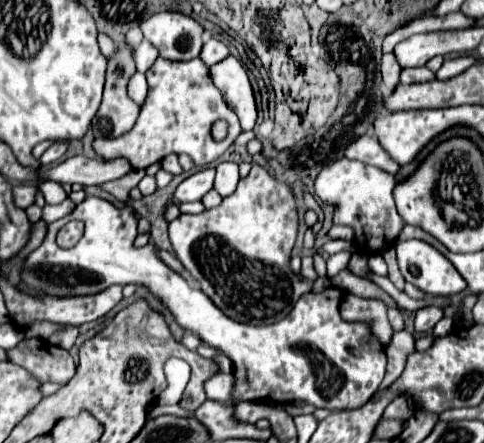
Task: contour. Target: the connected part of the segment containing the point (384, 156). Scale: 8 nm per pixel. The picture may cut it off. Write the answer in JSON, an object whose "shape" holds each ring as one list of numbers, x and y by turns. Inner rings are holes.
{"shape":[[360,135,354,141,350,141,344,147,344,157,352,159,352,161,362,161,362,163,376,165,376,167,380,167,388,173,398,171,398,163,392,161,388,157,388,153,380,147,380,143,374,137,368,137,368,135]]}

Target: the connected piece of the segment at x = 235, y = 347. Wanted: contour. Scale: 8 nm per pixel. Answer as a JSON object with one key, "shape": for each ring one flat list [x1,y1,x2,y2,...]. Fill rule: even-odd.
{"shape":[[86,197,76,209,66,215,60,221,54,221,46,229,46,237,42,245,32,251,26,257,26,265,22,269,22,279,30,287,34,287,38,293,54,295,54,297,70,297,70,295,90,295,98,293,110,285,126,285,126,283,136,283,136,285,146,285,154,295,162,299,162,303,172,311,176,321,190,331,196,331,200,339,210,345,220,349,230,357,234,363,234,397,238,401,262,401,270,399,276,403,286,403,286,401,306,401,314,407,324,407,324,409,356,409,368,401,368,397,374,395,378,389,380,381,384,379,386,373,386,353,384,345,378,341,378,337,372,335,372,327,364,321,360,323,350,323,344,321,338,313,340,297,342,291,338,287,328,287,322,293,306,293,294,309,286,315,286,319,264,325,264,327,254,327,254,325,244,325,238,321,232,321,224,317,224,313,194,285,190,285,186,279,182,279,178,273,174,273,170,267,166,267,158,255,154,253,154,243,136,249,132,243,136,239,136,219,134,219,134,209,130,205,116,209,110,201,100,199,100,197],[68,219,82,219,86,225,84,237,76,243,72,249,60,249,56,245,56,233,58,229,68,221]]}

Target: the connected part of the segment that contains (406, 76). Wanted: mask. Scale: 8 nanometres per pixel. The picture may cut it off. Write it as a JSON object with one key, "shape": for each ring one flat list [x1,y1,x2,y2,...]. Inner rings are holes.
{"shape":[[410,67,410,69,402,69,400,73,400,83,424,83,432,79,434,79,434,73,426,67]]}

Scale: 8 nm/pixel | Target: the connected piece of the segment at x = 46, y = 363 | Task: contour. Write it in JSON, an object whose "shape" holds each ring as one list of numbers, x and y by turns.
{"shape":[[24,337,14,349,8,349,6,355,8,361,30,371,32,377,38,379,40,383,52,381,64,385,76,373,76,365,70,353,66,349,48,345,42,339]]}

